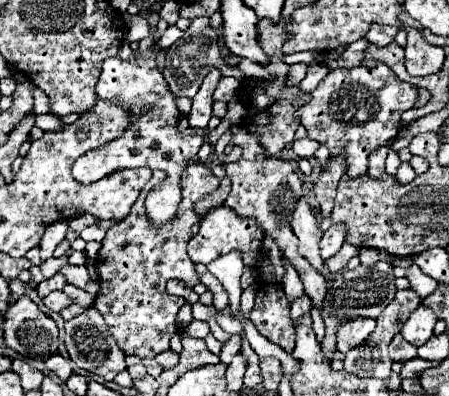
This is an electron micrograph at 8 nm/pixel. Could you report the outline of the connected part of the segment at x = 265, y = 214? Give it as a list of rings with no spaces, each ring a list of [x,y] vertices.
[[[231,126],[233,132],[233,146],[241,146],[243,148],[243,156],[237,162],[225,162],[227,168],[227,176],[231,178],[231,192],[227,196],[227,206],[233,208],[241,218],[253,218],[257,222],[257,226],[275,240],[275,244],[279,246],[281,254],[291,262],[291,266],[299,272],[299,278],[305,286],[305,292],[309,294],[309,298],[313,300],[313,306],[321,308],[321,302],[325,298],[327,292],[327,282],[323,278],[323,274],[319,274],[317,270],[313,270],[309,266],[309,262],[305,262],[305,258],[299,256],[297,252],[297,238],[291,230],[291,214],[299,202],[301,194],[302,181],[299,178],[295,168],[290,162],[285,162],[280,158],[268,157],[261,154],[261,146],[259,142],[253,138],[253,134],[245,134],[245,130],[241,130],[241,126]]]

